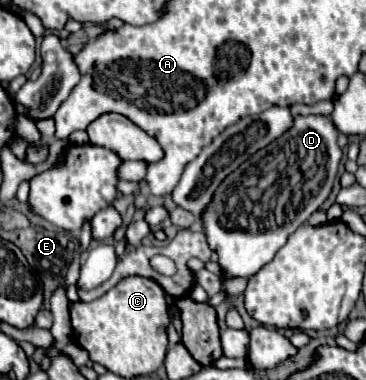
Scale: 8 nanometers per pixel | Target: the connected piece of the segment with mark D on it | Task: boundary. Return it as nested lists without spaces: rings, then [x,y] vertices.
[[[296,116],[294,126],[256,152],[250,160],[244,160],[232,176],[228,176],[218,190],[214,192],[214,198],[202,212],[202,230],[206,234],[208,246],[218,254],[218,266],[222,270],[220,282],[230,278],[250,278],[254,276],[262,266],[266,266],[276,252],[286,244],[288,236],[304,224],[312,212],[316,212],[324,200],[328,198],[332,190],[332,182],[336,178],[338,162],[342,158],[342,150],[336,144],[338,130],[326,116]]]

